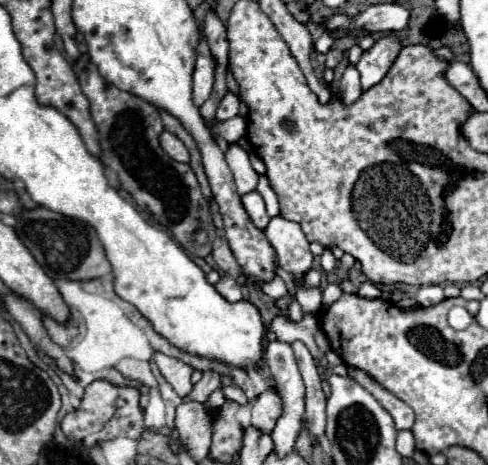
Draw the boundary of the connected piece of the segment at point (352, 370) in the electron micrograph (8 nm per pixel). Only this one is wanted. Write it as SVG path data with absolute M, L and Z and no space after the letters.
M348 367L348 373L350 373L350 377L356 379L366 391L370 391L370 393L378 399L378 403L392 415L398 431L400 431L400 429L410 429L410 427L414 425L414 413L412 413L412 409L410 409L404 401L400 401L398 397L394 397L392 393L388 393L384 387L380 387L380 385L378 385L372 377L368 377L364 371L360 371L360 369L356 369L356 367Z

